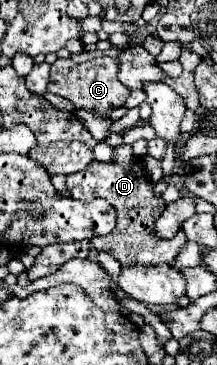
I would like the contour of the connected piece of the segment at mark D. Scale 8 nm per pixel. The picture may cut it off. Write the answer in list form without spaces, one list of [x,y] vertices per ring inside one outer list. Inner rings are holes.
[[[131,145],[115,147],[115,161],[113,163],[101,163],[91,161],[81,173],[73,173],[69,177],[69,185],[73,185],[73,199],[77,201],[91,201],[95,197],[101,197],[109,201],[111,207],[117,211],[117,227],[105,235],[91,239],[93,247],[97,251],[107,251],[113,255],[123,267],[131,265],[171,265],[175,261],[175,255],[185,245],[187,237],[183,231],[179,231],[171,241],[161,241],[159,237],[153,237],[153,221],[157,221],[161,209],[165,207],[163,199],[155,199],[153,187],[145,175],[145,169],[139,159],[133,159]]]

